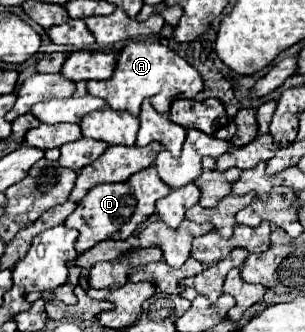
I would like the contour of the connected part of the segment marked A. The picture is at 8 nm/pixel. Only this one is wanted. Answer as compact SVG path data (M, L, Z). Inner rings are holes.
M130 40L124 46L124 50L118 56L118 64L112 78L88 82L88 94L102 98L110 108L126 110L132 116L138 116L144 98L150 98L152 106L160 114L166 114L176 98L194 98L198 92L202 92L202 88L204 82L200 74L176 52L172 52L166 46L142 40Z

